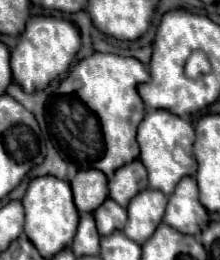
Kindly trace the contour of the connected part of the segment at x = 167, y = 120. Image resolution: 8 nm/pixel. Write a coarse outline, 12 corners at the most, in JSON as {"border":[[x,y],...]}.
{"border":[[148,109],[138,125],[150,189],[166,195],[184,175],[180,145],[192,157],[194,127],[170,111]]}

